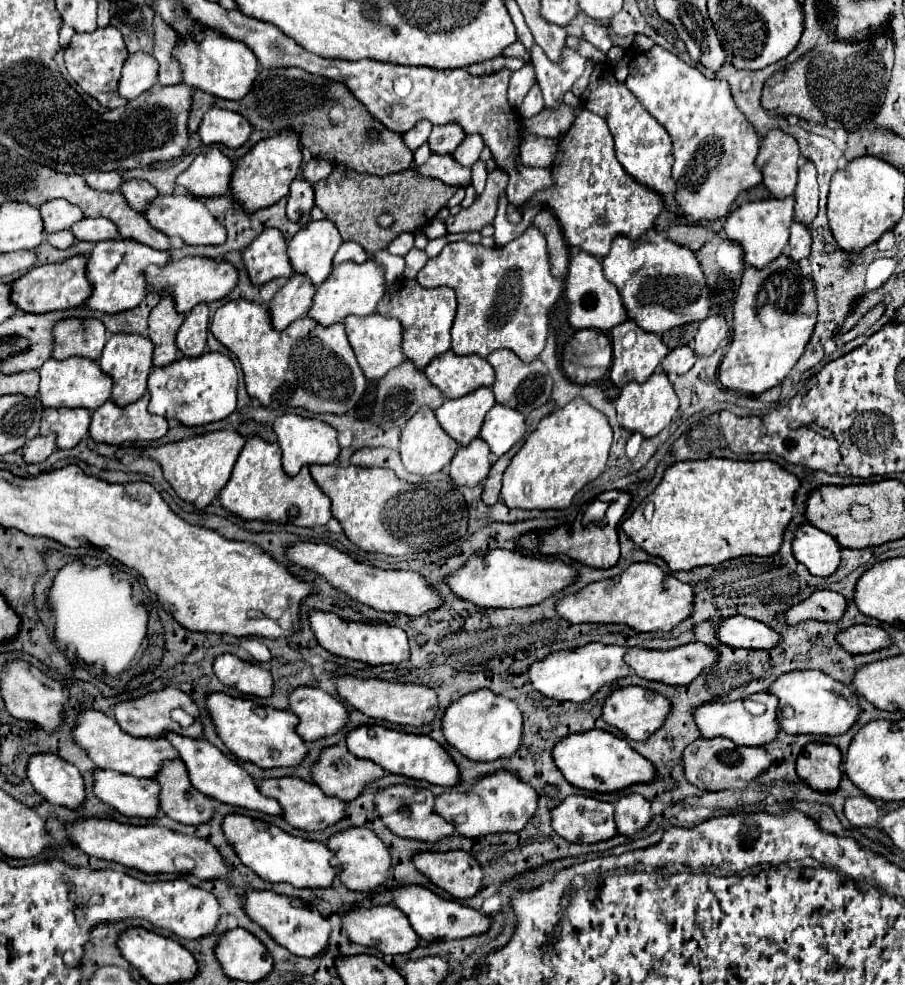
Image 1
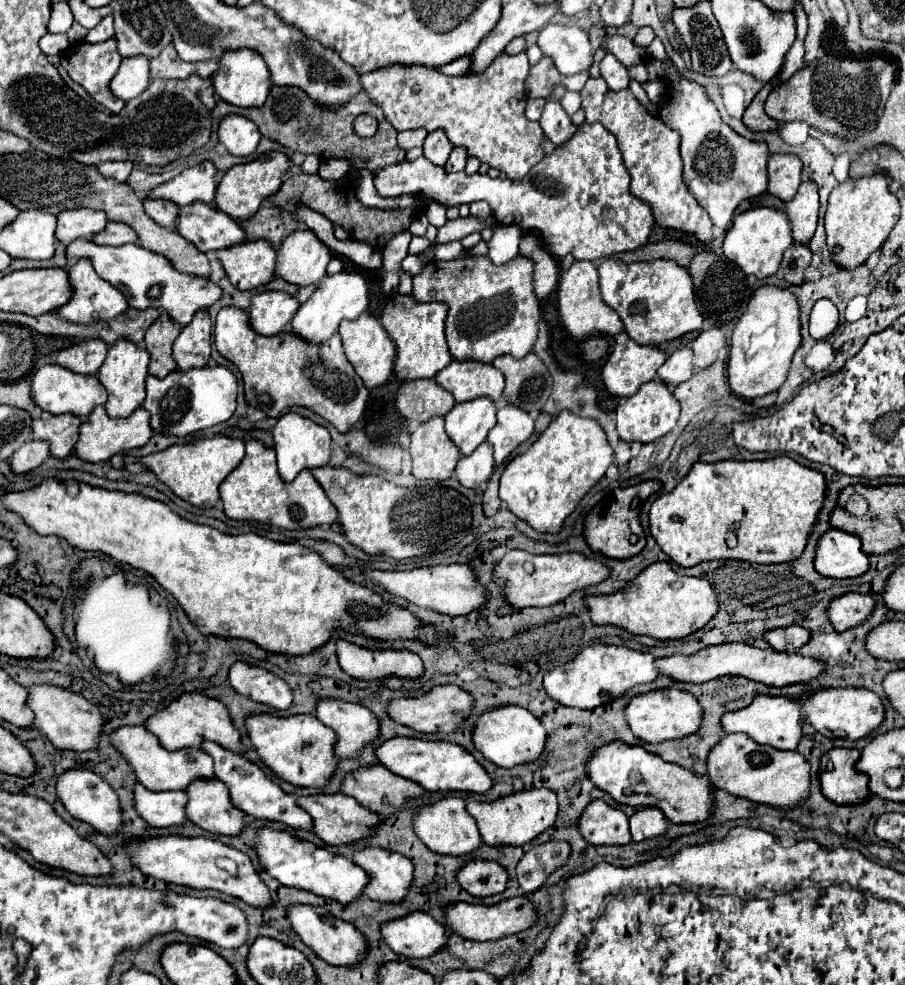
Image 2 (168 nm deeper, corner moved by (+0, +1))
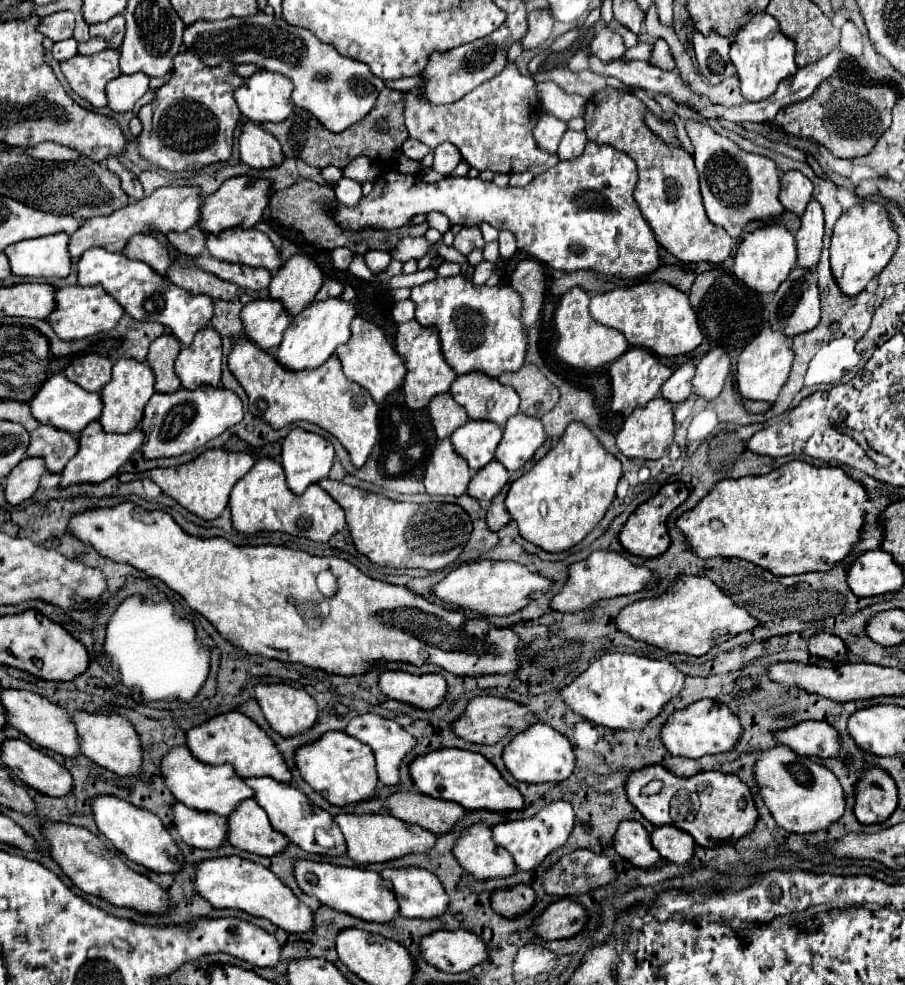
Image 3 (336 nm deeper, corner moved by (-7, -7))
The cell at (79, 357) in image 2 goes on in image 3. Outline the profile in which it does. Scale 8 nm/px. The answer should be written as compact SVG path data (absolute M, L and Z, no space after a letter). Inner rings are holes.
M85 355L77 357L67 369L65 375L69 381L81 385L87 391L101 391L111 381L113 363L101 355Z

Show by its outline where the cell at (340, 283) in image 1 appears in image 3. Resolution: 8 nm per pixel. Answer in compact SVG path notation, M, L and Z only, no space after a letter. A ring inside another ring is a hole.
M325 299L325 301L311 303L293 319L291 327L287 327L283 341L275 349L273 357L279 359L279 363L285 369L291 369L291 371L305 371L305 369L315 369L323 365L339 345L349 341L349 335L351 335L349 323L355 315L357 315L357 307L351 303L345 303L343 299Z

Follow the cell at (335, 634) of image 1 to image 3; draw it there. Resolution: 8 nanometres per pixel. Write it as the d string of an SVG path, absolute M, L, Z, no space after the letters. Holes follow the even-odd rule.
M385 671L379 677L381 691L401 703L417 709L435 709L447 697L447 681L443 675L411 675L403 671Z

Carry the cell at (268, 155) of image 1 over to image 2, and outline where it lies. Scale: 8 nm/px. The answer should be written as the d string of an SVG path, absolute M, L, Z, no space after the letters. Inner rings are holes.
M272 151L260 155L258 159L250 161L250 163L242 163L242 165L234 165L230 167L224 177L218 183L218 191L216 191L216 207L224 213L228 213L232 219L236 221L244 221L250 219L260 203L266 197L272 197L278 193L278 189L284 183L284 175L290 171L292 161L284 153Z

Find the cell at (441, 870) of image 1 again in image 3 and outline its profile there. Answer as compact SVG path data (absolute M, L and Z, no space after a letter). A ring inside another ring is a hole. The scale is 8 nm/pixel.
M515 885L513 889L495 891L495 899L491 899L495 911L509 919L531 911L535 901L537 901L537 895L529 885Z

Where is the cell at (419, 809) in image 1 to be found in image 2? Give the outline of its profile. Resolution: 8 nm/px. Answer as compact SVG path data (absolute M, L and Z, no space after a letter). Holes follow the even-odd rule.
M442 797L436 803L422 805L420 809L416 809L412 819L414 819L412 829L414 829L416 837L434 853L440 853L440 855L466 855L468 851L474 851L482 843L480 833L476 829L476 821L464 809L464 799Z

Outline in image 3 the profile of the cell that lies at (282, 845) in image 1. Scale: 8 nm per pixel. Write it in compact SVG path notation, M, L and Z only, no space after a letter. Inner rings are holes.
M295 861L295 877L303 893L317 897L327 907L333 907L341 913L349 913L361 921L369 923L389 923L399 915L397 895L381 873L361 869L361 867L339 867L333 863L315 863L315 861Z

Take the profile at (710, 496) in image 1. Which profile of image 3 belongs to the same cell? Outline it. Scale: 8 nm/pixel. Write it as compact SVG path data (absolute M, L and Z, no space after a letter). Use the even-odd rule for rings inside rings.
M791 461L761 477L725 479L717 483L695 509L679 517L677 527L685 533L689 547L699 557L739 557L773 575L801 575L809 571L829 571L845 561L861 541L867 509L867 489L851 479L841 467L815 467L805 461Z

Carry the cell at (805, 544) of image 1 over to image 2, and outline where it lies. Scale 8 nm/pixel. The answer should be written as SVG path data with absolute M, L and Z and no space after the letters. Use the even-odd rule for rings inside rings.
M828 529L816 543L814 569L824 577L858 577L868 569L868 555L860 549L860 537Z

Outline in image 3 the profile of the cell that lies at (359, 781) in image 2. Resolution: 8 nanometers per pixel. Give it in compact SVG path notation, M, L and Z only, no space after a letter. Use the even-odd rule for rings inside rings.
M401 791L391 795L385 801L385 807L389 815L411 825L421 825L435 835L449 833L453 825L467 815L467 809L453 801L431 799L429 795L413 791Z

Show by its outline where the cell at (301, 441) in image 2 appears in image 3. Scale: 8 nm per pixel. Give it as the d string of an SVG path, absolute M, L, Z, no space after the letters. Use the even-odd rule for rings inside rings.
M299 427L291 429L283 441L281 451L281 465L285 469L289 489L295 495L303 495L309 485L327 477L333 457L335 451L329 439Z

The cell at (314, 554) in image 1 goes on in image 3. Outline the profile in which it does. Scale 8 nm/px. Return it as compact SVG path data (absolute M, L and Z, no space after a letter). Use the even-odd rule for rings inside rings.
M477 561L453 569L441 583L433 587L433 593L447 603L477 611L483 617L499 617L521 611L529 601L539 599L551 585L553 579L531 573L525 565L515 561Z

